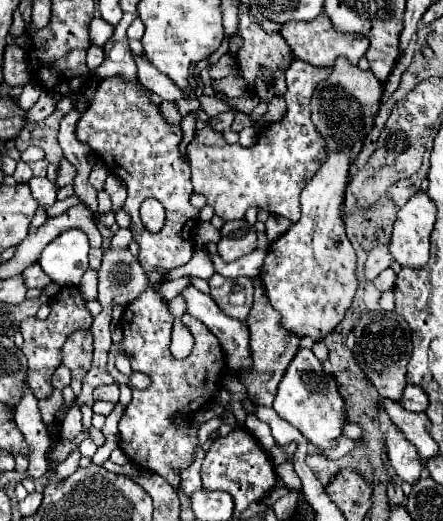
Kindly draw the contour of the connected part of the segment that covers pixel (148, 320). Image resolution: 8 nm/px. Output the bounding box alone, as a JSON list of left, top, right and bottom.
[108,291,224,489]

